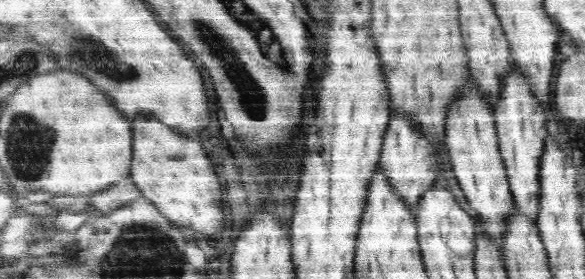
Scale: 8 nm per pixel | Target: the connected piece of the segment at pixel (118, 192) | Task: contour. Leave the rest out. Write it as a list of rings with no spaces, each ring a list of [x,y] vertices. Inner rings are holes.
[[[131,175],[91,194],[91,203],[94,205],[94,209],[98,209],[101,216],[109,213],[112,209],[141,199],[149,201],[144,197],[143,192]]]

